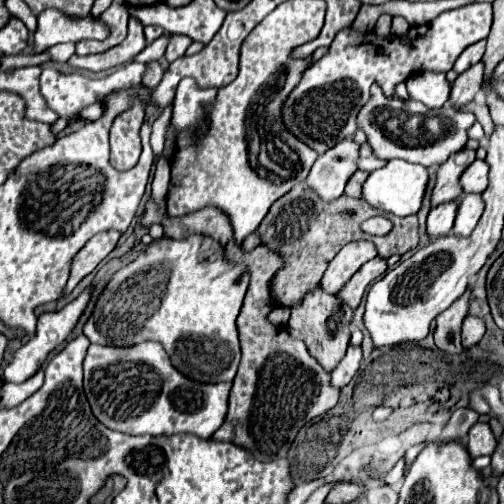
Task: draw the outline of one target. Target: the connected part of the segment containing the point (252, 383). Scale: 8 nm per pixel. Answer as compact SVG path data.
M258 246L244 252L244 266L248 268L250 284L236 322L242 360L232 382L226 420L218 432L214 432L212 440L238 444L240 448L252 452L256 460L266 462L286 458L298 430L308 420L336 406L340 392L330 386L330 374L308 354L304 342L290 338L286 330L280 330L266 320L268 312L274 308L270 280L282 266L280 256L270 252L266 246Z

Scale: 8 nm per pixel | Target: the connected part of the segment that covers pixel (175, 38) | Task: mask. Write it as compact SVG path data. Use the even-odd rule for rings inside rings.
M166 34L166 36L168 36L168 46L166 46L164 58L168 62L174 62L176 58L184 56L186 48L192 44L192 38L190 36L184 36L184 34Z

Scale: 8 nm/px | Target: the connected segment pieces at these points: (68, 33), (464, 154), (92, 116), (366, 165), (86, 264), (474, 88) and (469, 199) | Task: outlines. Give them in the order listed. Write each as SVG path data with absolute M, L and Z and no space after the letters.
M44 10L38 16L38 30L34 36L34 52L42 52L52 44L78 42L84 38L102 40L108 36L108 26L88 18L68 18L58 10Z
M464 148L456 154L452 154L440 166L440 170L436 174L436 184L434 184L434 190L432 190L432 198L430 198L432 208L436 208L438 204L452 202L452 200L462 196L462 188L458 184L458 178L464 172L464 168L474 162L474 158L476 158L476 150Z
M97 102L82 110L82 112L80 112L79 114L79 120L94 121L96 119L99 119L102 116L102 114L103 114L102 102Z
M362 144L362 146L360 146L360 160L358 160L358 168L366 170L366 172L372 172L372 170L376 170L376 168L380 168L380 166L384 166L384 162L378 160L378 158L372 154L372 150L370 150L368 144Z
M108 230L108 232L102 232L102 234L96 234L94 238L88 240L88 244L84 244L84 248L72 258L72 264L70 264L70 278L64 286L64 292L62 296L68 296L74 286L86 276L90 274L116 246L120 238L120 232L116 230Z
M478 62L470 70L466 70L464 74L460 74L456 78L456 82L452 84L452 90L450 90L452 108L462 108L464 104L472 102L472 98L480 90L482 72L484 72L484 62Z
M464 194L460 198L460 206L456 212L456 222L454 222L452 232L458 236L470 236L482 216L482 210L484 210L484 202L480 194Z

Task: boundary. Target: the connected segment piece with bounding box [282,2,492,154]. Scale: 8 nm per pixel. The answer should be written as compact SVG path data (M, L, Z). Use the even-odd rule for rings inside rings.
M482 2L442 12L424 26L412 26L404 36L390 34L380 38L374 32L358 34L346 28L336 34L324 60L318 60L304 70L300 84L288 94L282 108L284 126L298 140L322 154L358 130L356 116L362 102L370 96L372 82L378 82L386 96L394 96L394 86L406 80L410 72L448 72L466 46L488 36L490 24L492 4Z

